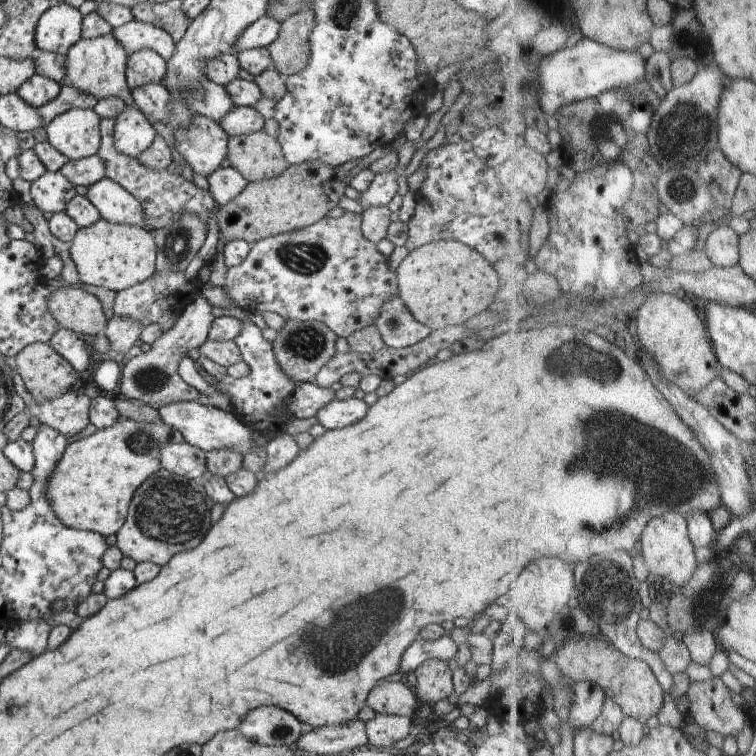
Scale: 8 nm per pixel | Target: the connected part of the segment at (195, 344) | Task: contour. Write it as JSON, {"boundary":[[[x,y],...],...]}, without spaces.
{"boundary":[[[201,296],[186,306],[180,314],[176,326],[166,335],[163,333],[151,347],[140,348],[122,367],[122,376],[118,384],[119,396],[134,399],[148,406],[166,406],[172,402],[199,401],[203,396],[192,386],[188,386],[178,374],[179,361],[190,350],[198,349],[208,340],[210,326],[216,317],[212,314],[212,304]]]}

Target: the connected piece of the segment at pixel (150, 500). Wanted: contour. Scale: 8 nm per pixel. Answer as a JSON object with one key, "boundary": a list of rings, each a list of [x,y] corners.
{"boundary":[[[162,467],[134,492],[127,518],[116,534],[117,548],[136,564],[150,562],[162,568],[172,556],[192,550],[204,540],[214,524],[212,508],[201,481],[178,476]]]}

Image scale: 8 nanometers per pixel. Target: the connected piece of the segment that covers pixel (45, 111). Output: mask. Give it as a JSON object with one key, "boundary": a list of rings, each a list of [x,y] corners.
{"boundary":[[[62,84],[60,94],[47,104],[38,107],[38,114],[44,122],[44,127],[54,120],[56,116],[71,110],[72,108],[94,109],[98,102],[96,96],[80,92],[68,84]]]}

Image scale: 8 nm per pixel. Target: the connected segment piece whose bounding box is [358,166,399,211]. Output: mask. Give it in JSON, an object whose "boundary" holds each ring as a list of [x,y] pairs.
{"boundary":[[[398,166],[392,170],[376,174],[374,181],[366,192],[360,192],[358,201],[362,205],[364,211],[372,206],[386,206],[398,193]]]}

